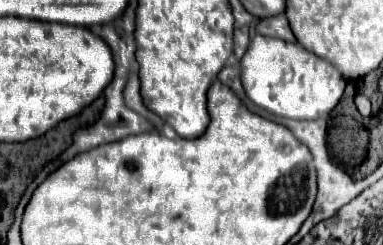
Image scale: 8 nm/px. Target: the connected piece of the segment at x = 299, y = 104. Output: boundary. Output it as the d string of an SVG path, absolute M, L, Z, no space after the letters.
M261 34L251 40L241 60L241 80L249 100L271 112L274 121L283 124L283 120L303 122L323 118L327 120L327 128L331 110L339 104L347 86L347 80L331 62L307 52L301 44L263 38Z

